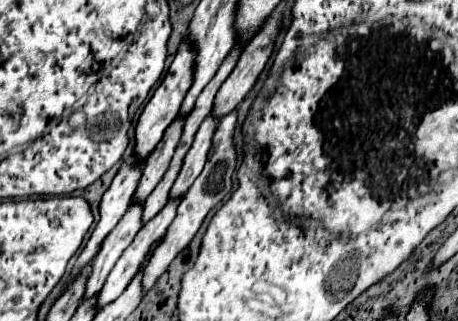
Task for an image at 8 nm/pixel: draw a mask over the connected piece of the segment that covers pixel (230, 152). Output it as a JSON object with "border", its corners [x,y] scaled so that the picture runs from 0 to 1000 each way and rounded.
{"border":[[[517,343],[504,349],[500,361],[487,368],[487,380],[478,380],[478,405],[469,411],[469,430],[465,430],[465,449],[461,449],[461,467],[456,467],[456,492],[448,505],[448,523],[443,536],[434,542],[434,555],[421,567],[421,579],[413,586],[413,598],[404,604],[404,617],[395,623],[391,636],[391,654],[386,654],[386,673],[382,685],[373,692],[356,754],[338,773],[325,822],[317,829],[312,841],[312,872],[308,872],[308,891],[312,891],[312,916],[338,891],[343,866],[365,841],[365,829],[382,810],[382,798],[421,748],[421,735],[430,729],[434,704],[443,698],[452,660],[474,642],[500,598],[504,598],[504,555],[509,555],[509,536],[517,523],[517,480],[513,480],[513,461],[509,461],[509,405],[513,405],[513,380],[517,380]]]}

